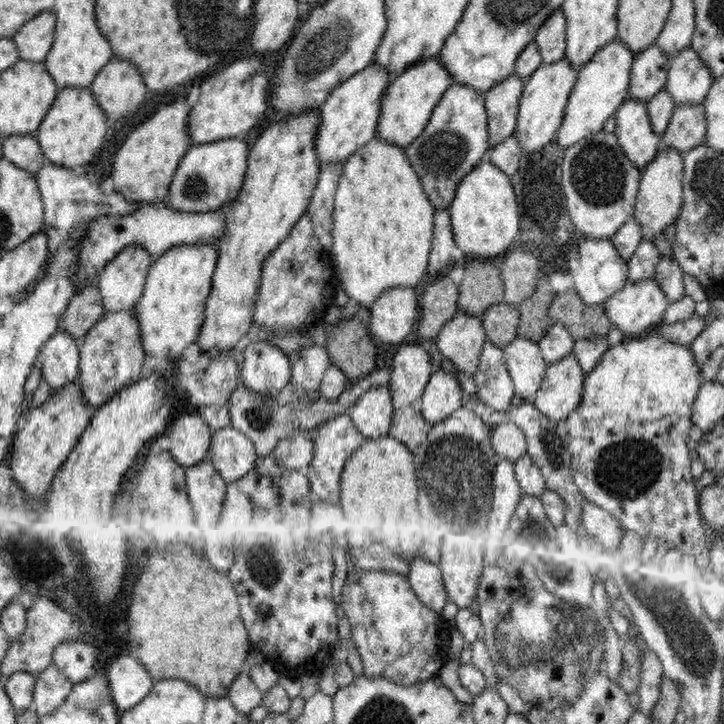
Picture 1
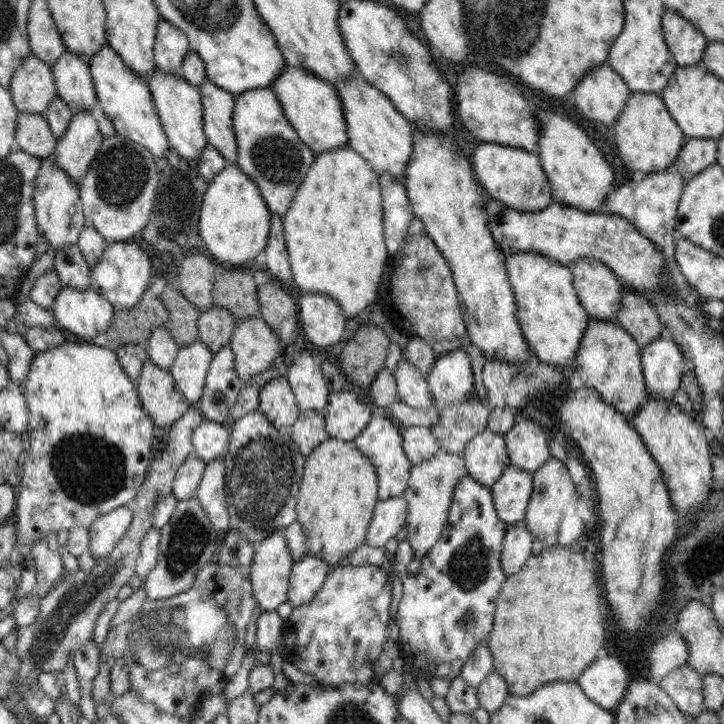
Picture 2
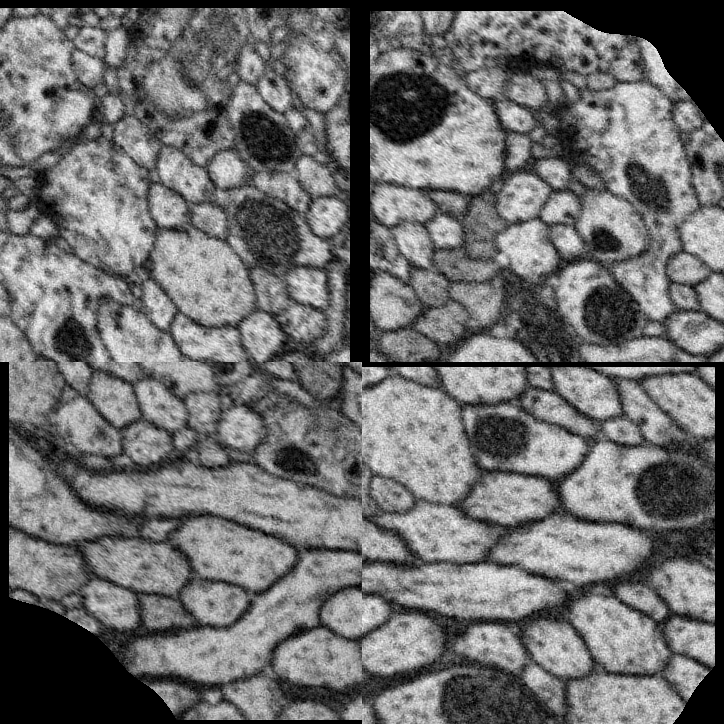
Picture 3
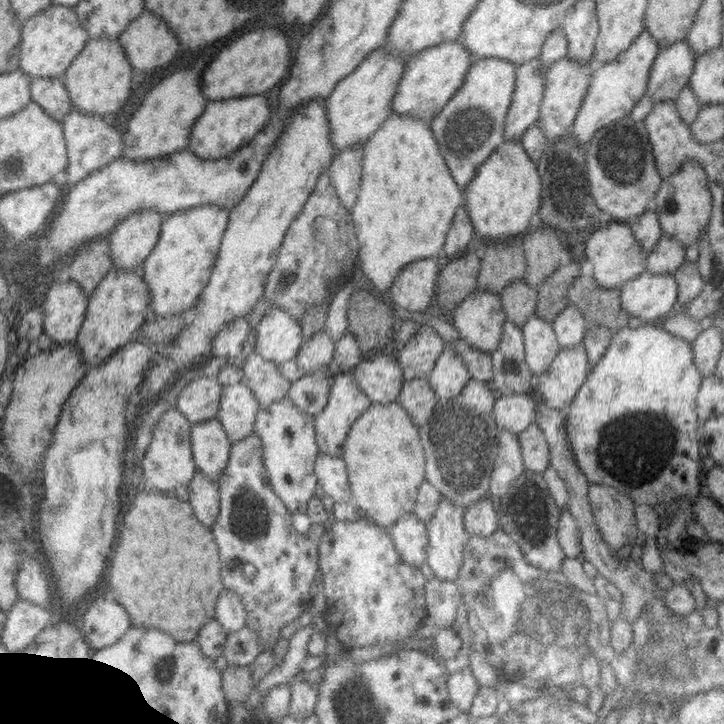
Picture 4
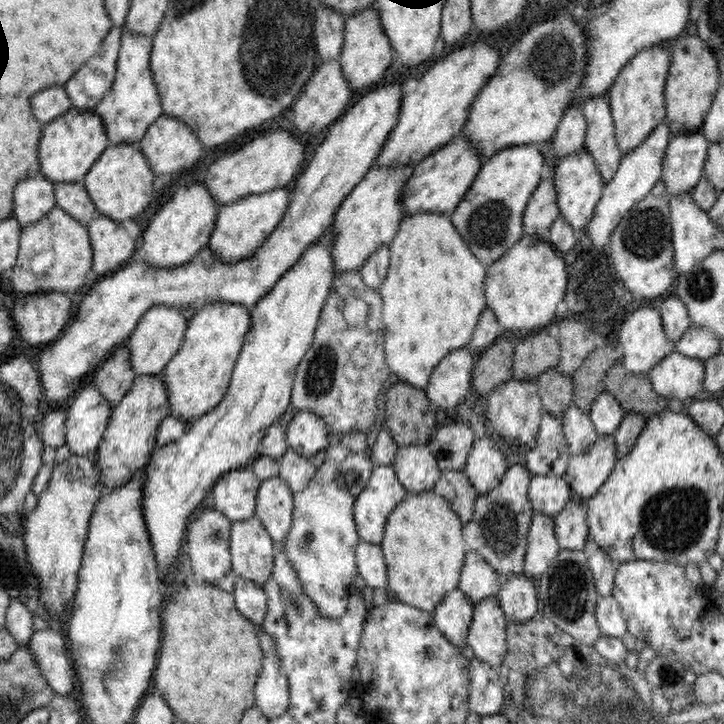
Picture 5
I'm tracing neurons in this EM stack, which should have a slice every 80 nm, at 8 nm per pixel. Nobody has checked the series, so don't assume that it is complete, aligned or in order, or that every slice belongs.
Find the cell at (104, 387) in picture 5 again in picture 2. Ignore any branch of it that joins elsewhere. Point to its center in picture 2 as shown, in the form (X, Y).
(637, 316)

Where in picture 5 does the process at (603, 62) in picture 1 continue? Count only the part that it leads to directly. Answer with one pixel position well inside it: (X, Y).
(637, 173)

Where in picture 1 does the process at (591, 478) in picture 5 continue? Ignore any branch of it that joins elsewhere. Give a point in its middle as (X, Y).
(562, 390)

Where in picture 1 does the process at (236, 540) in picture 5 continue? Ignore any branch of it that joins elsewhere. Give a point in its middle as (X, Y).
(206, 488)

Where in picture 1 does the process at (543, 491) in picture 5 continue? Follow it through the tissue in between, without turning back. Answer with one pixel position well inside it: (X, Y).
(508, 440)

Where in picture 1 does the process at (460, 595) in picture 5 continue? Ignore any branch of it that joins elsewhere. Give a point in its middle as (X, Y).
(425, 579)

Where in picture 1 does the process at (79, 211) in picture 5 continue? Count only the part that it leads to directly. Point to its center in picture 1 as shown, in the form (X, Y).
(24, 151)

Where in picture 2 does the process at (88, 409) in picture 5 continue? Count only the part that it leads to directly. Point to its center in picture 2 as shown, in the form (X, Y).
(662, 364)

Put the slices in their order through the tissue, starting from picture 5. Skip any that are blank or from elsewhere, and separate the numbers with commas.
5, 3, 4, 2, 1

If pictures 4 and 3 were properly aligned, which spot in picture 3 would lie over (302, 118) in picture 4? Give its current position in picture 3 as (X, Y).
(407, 566)

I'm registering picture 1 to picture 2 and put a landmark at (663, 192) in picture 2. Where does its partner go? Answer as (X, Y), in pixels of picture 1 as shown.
(52, 191)

